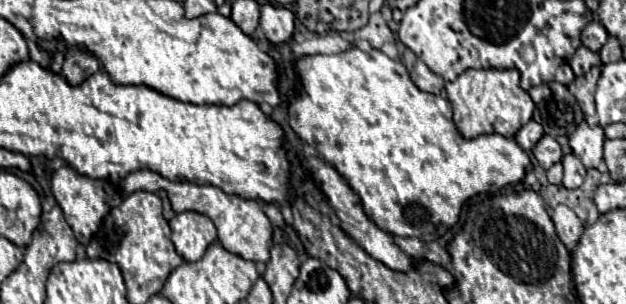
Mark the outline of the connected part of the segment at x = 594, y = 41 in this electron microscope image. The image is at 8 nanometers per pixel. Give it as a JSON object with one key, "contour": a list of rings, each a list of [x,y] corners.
{"contour":[[[593,20],[593,22],[589,22],[589,24],[585,26],[585,30],[581,32],[581,42],[583,42],[583,46],[587,46],[589,50],[599,52],[601,46],[605,44],[607,36],[609,36],[609,34],[607,34],[605,26],[603,26],[601,22]]]}

